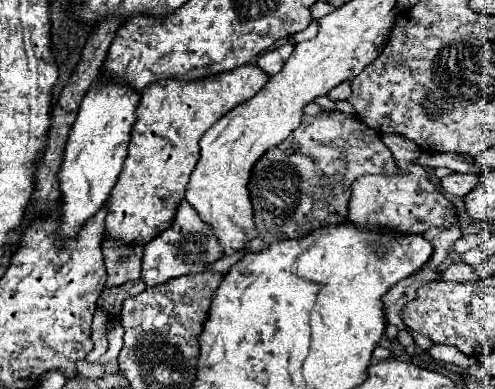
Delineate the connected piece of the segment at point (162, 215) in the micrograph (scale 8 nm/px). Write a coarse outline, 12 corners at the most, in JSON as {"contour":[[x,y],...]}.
{"contour":[[254,64],[148,86],[104,236],[142,246],[170,228],[198,140],[250,100]]}

